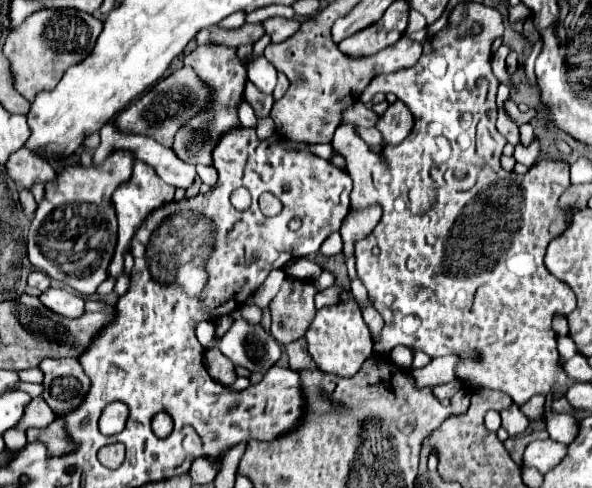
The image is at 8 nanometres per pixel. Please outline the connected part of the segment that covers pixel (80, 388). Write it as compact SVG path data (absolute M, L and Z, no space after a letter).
M44 359L38 365L44 373L44 401L56 415L64 415L82 403L90 389L90 379L78 359Z

